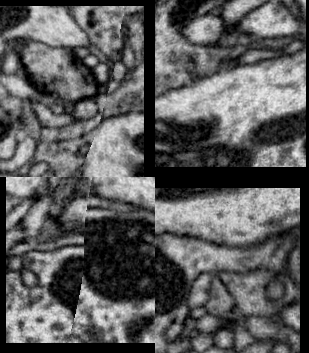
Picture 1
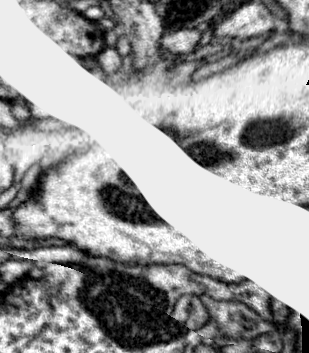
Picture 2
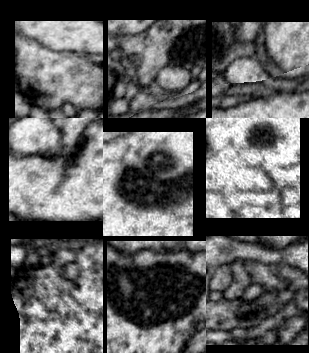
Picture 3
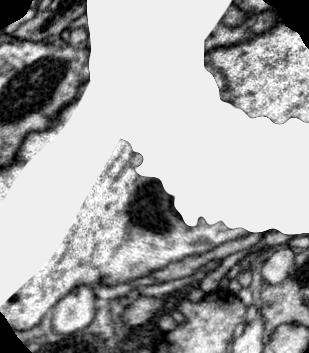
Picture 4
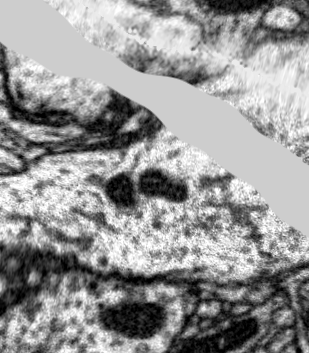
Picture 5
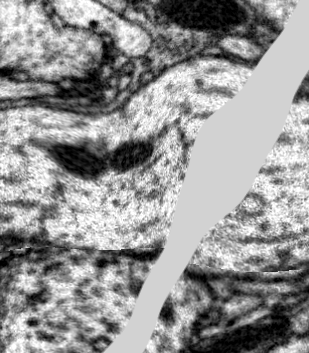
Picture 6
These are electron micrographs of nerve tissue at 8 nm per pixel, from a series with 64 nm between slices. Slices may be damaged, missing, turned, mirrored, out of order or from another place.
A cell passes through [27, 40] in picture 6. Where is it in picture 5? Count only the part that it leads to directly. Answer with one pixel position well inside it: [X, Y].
[45, 79]

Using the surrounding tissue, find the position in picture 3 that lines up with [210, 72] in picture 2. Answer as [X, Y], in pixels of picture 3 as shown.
[243, 103]

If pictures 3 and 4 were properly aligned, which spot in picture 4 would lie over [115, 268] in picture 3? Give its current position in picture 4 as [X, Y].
[13, 135]

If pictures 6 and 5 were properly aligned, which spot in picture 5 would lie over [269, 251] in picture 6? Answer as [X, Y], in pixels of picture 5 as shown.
[262, 257]

